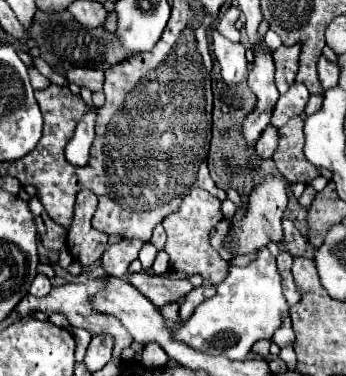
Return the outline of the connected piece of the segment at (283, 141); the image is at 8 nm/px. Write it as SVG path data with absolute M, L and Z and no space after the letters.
M292 117L292 121L288 121L284 127L278 129L278 149L274 153L274 163L278 167L278 171L284 175L286 181L290 183L310 183L316 177L320 177L320 171L316 167L312 167L304 153L304 119L302 117Z

